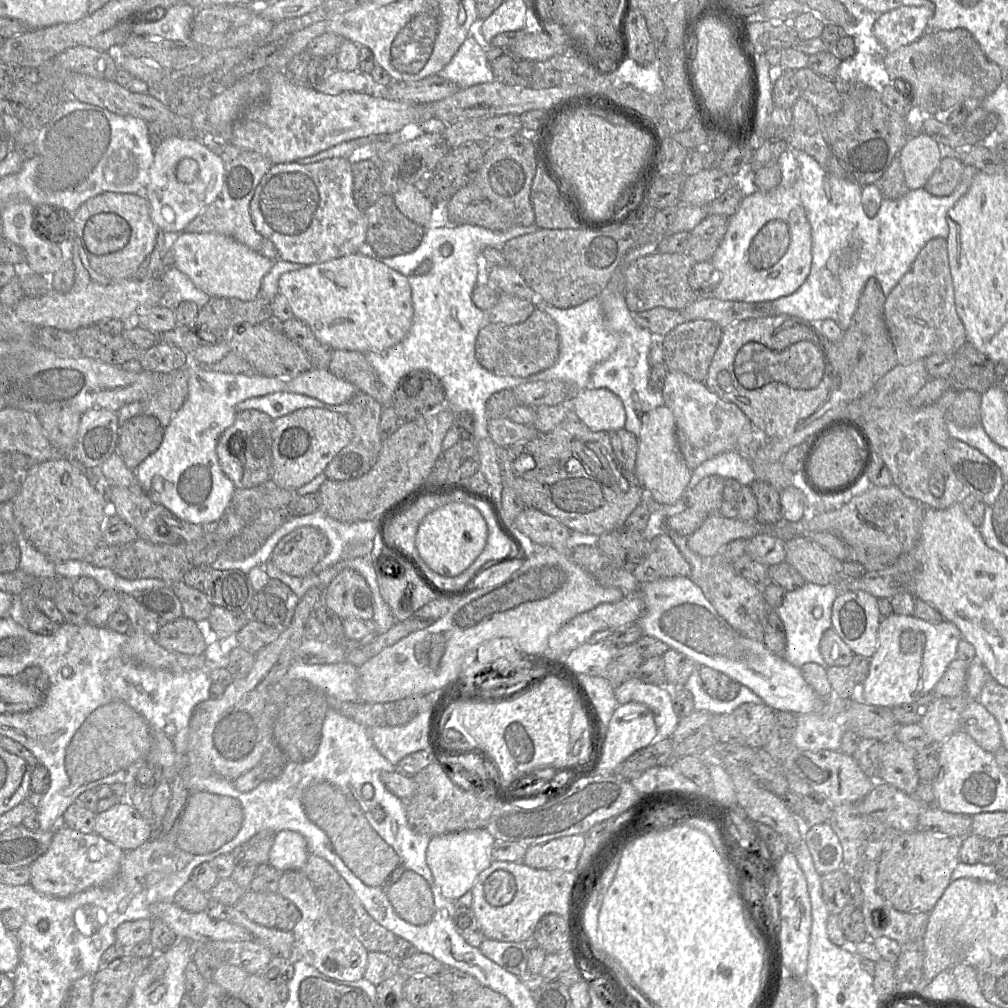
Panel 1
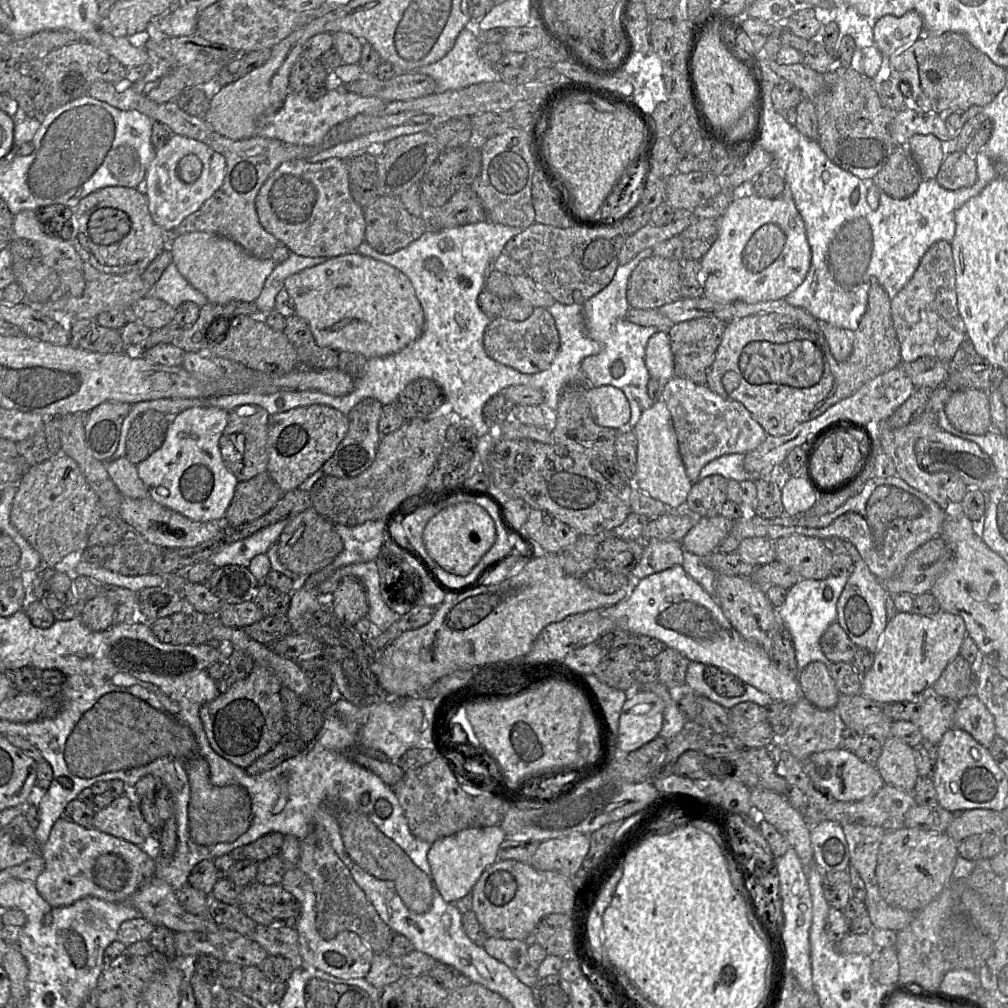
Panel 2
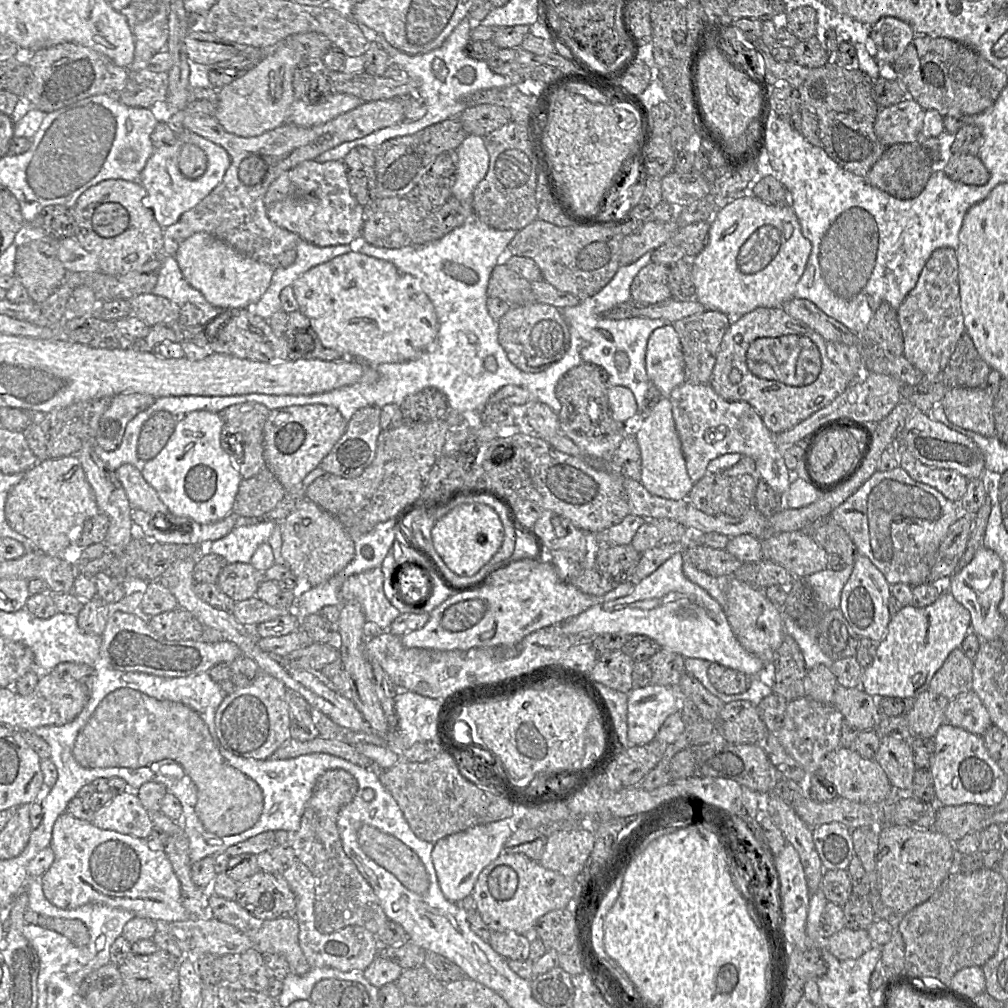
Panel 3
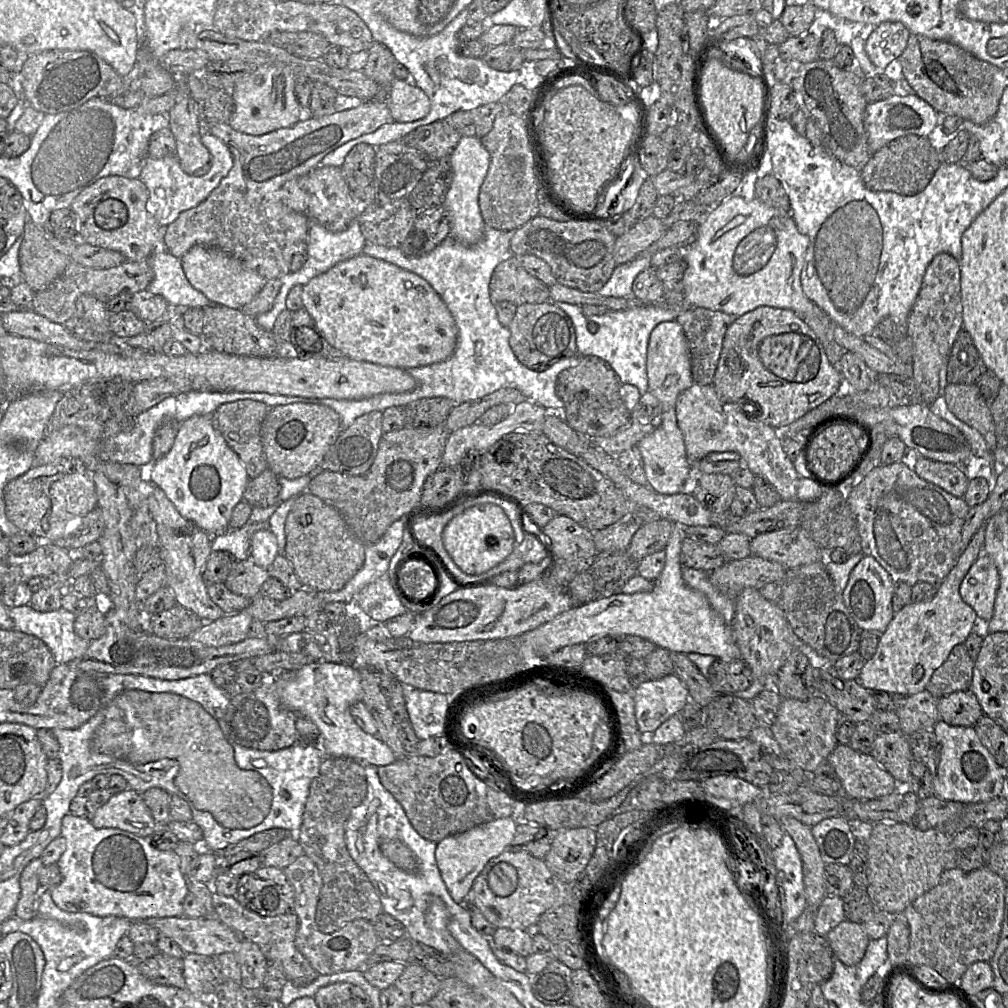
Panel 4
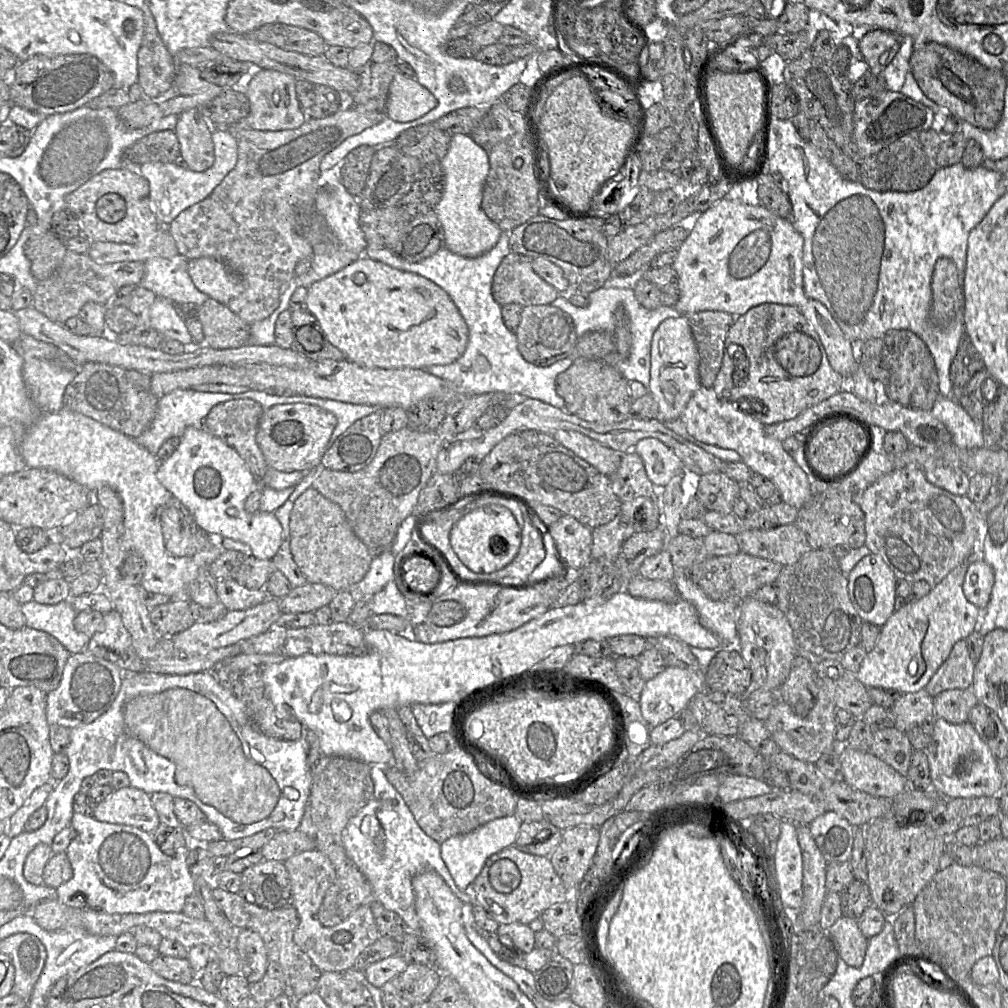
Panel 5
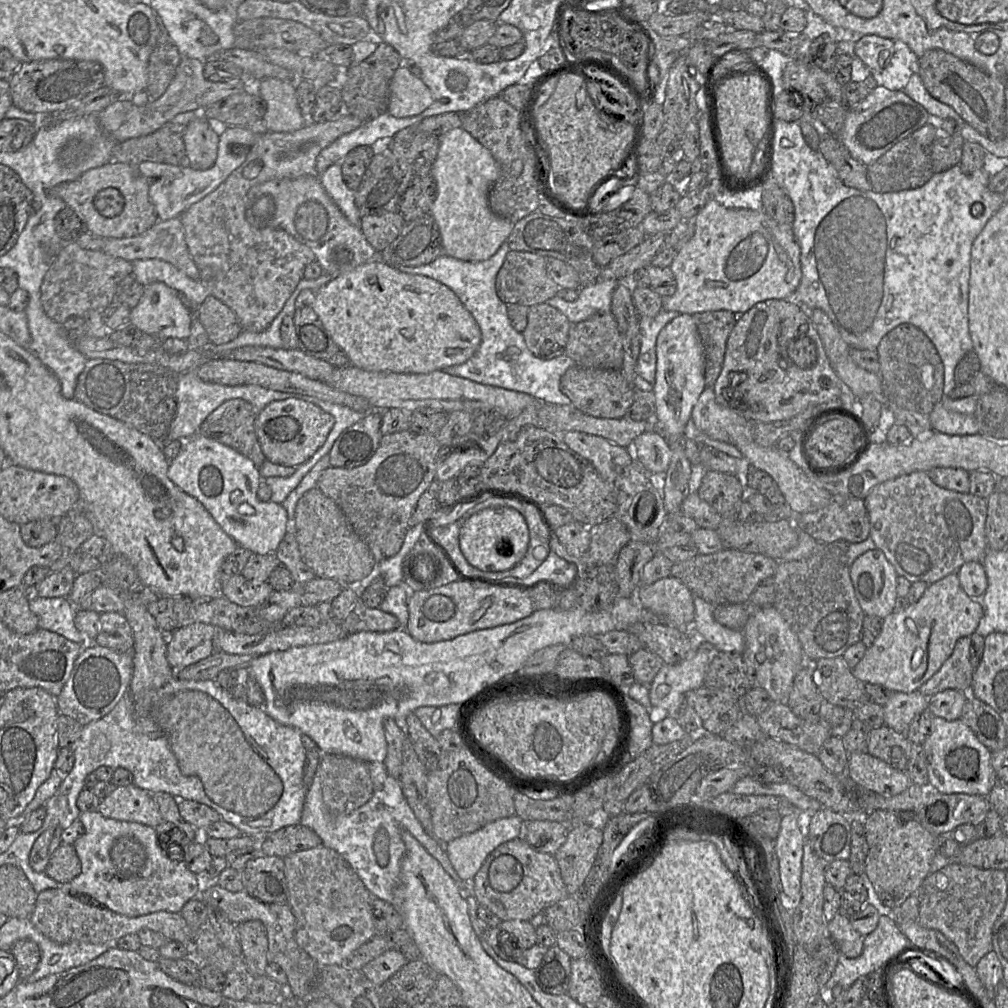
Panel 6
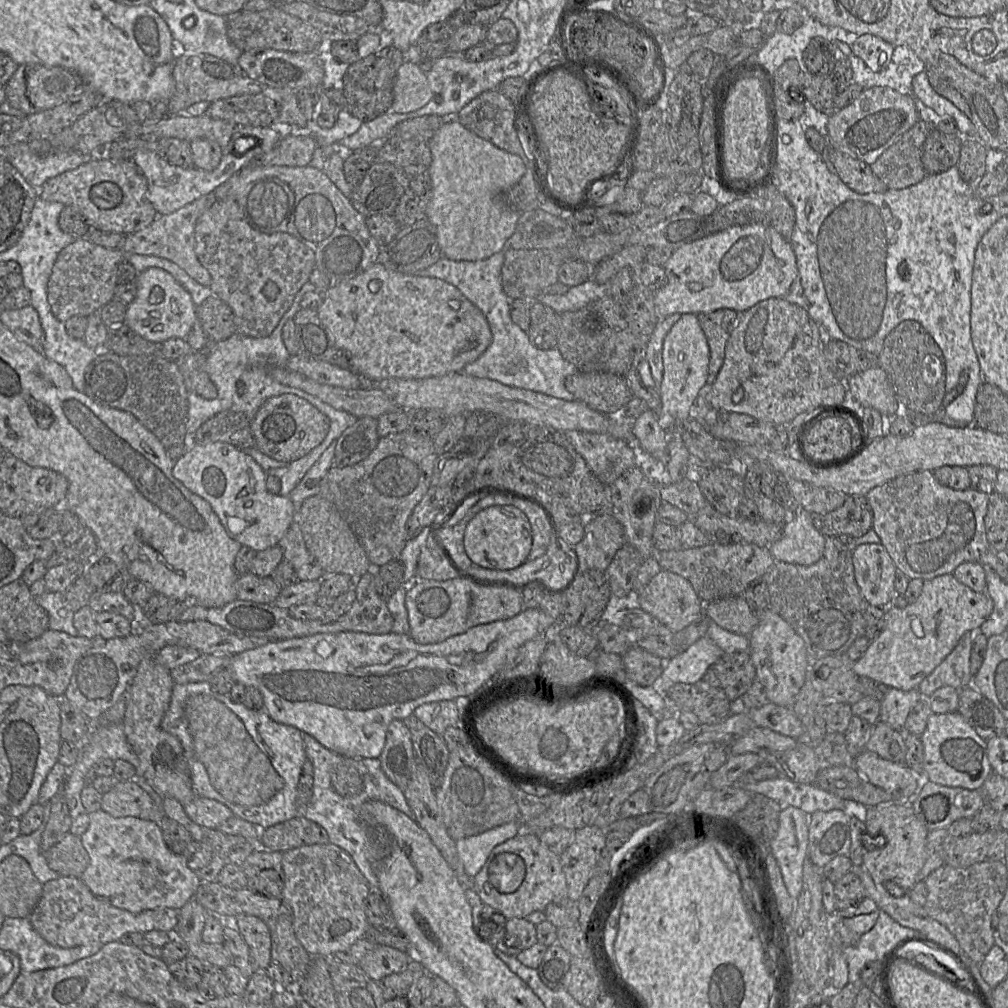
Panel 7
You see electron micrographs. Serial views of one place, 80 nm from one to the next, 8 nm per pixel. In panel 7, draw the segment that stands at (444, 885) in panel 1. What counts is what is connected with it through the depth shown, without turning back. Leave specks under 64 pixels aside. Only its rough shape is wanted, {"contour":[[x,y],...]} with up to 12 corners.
{"contour":[[511,821],[455,841],[465,873],[473,878],[497,845],[522,831]]}

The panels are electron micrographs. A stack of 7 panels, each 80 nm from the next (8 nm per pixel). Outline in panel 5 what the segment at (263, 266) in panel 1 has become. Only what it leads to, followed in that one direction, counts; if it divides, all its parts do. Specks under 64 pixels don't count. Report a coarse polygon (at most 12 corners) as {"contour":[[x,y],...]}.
{"contour":[[215,258],[190,259],[201,292],[228,304],[244,291],[242,278]]}

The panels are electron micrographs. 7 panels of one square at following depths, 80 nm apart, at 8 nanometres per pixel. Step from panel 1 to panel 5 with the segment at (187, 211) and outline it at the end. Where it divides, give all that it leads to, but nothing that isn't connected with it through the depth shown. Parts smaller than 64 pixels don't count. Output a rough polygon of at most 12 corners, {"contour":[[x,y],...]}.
{"contour":[[213,128],[215,161],[204,172],[180,162],[150,162],[160,226],[207,198],[236,166],[237,141]]}

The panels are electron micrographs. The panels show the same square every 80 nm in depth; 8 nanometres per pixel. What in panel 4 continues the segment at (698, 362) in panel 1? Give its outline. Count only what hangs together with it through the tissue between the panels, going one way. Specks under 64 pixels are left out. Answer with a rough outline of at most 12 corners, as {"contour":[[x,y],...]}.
{"contour":[[686,308],[676,318],[694,383],[712,385],[725,334],[737,317]]}

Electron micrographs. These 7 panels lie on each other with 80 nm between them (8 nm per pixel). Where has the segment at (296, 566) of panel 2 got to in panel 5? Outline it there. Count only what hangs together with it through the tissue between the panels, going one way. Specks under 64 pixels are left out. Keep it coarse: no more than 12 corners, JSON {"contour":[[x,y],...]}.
{"contour":[[313,487],[289,541],[307,582],[346,590],[373,558],[341,507]]}

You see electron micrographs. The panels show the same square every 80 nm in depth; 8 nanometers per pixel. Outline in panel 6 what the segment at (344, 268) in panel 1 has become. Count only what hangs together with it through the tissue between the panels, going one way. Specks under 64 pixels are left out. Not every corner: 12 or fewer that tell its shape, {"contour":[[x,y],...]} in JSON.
{"contour":[[379,259],[311,308],[350,363],[429,373],[481,343],[450,288]]}

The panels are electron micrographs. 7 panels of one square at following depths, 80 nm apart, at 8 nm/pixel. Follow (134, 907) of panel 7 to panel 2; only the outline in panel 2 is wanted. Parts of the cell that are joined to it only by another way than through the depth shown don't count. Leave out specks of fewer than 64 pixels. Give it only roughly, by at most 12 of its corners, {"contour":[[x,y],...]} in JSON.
{"contour":[[64,816],[34,881],[52,907],[128,902],[154,926],[216,932],[140,846]]}

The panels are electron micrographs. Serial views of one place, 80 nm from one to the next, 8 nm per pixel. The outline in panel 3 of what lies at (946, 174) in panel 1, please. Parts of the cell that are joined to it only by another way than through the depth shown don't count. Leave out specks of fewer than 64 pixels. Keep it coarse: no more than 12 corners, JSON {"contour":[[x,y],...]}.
{"contour":[[952,154],[943,170],[951,180],[984,185],[990,178],[980,158]]}

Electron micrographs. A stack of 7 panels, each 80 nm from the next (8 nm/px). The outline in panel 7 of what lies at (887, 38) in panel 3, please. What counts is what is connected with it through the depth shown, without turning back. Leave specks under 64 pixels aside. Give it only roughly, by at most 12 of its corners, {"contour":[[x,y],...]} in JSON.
{"contour":[[872,34],[851,37],[853,54],[884,70],[894,46]]}

